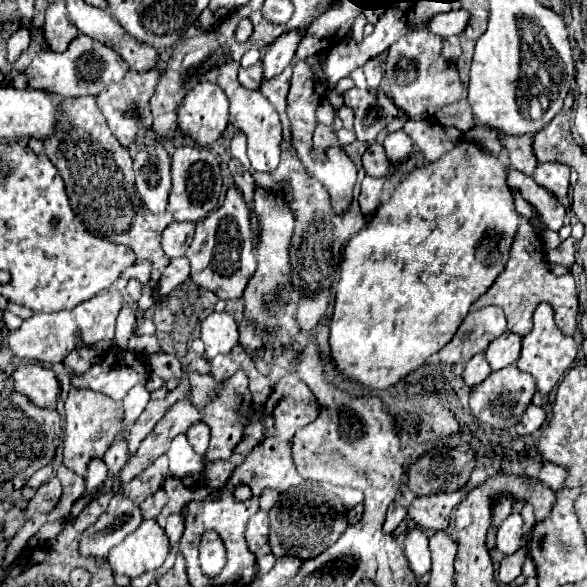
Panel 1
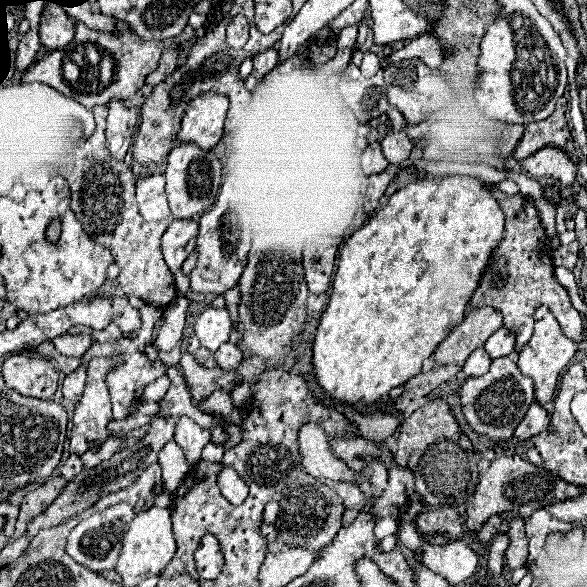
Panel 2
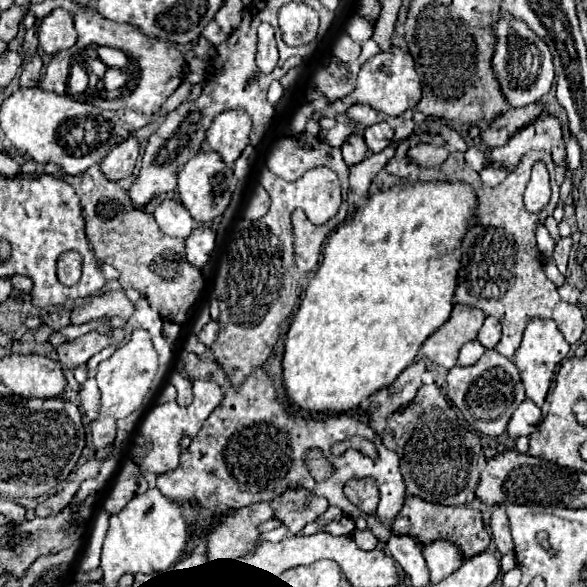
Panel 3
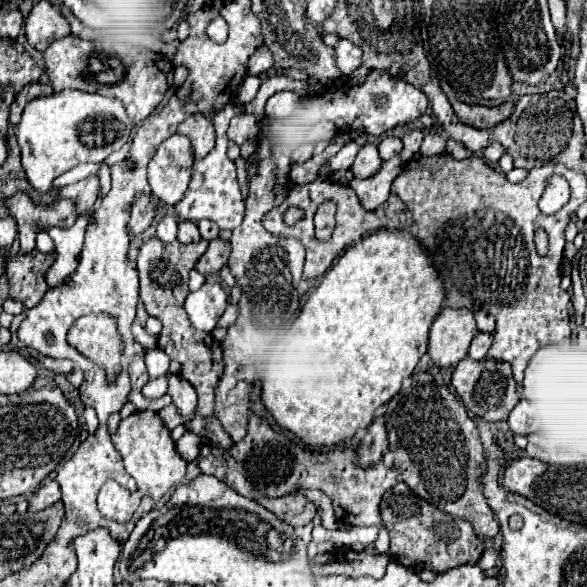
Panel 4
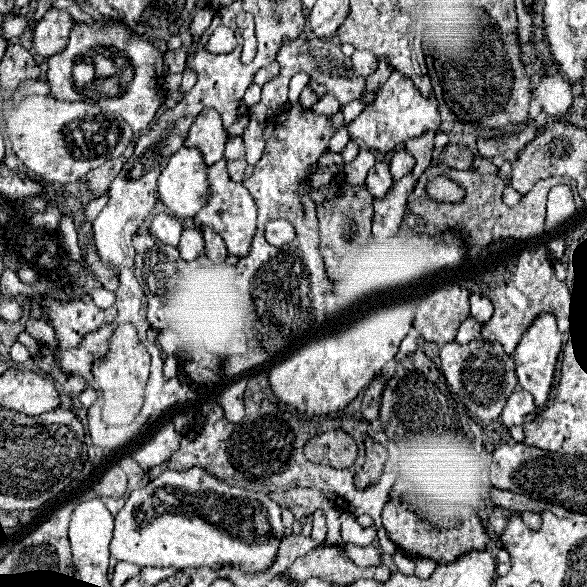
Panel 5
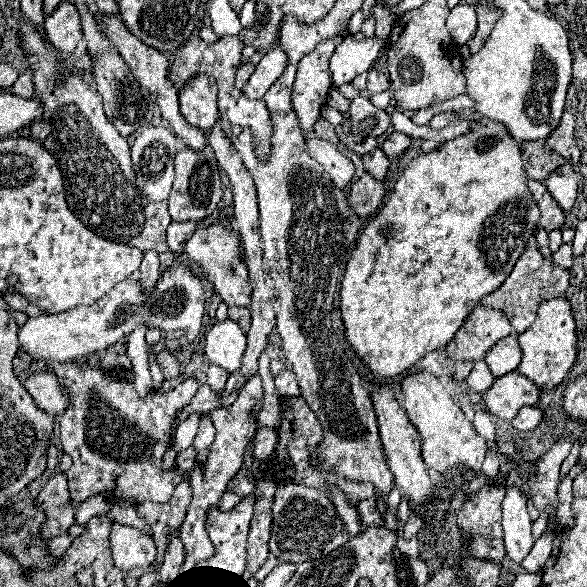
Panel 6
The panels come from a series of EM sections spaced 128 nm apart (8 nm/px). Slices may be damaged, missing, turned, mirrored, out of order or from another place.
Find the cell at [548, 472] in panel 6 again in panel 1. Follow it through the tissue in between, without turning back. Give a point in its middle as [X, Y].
[434, 512]

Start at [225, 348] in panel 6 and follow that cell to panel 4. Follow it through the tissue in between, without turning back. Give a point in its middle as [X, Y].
[204, 308]

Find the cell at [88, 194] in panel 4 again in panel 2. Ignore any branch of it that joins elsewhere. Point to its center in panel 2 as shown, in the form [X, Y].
[122, 122]

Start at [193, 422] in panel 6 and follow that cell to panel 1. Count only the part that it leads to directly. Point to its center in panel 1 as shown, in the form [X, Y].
[183, 460]

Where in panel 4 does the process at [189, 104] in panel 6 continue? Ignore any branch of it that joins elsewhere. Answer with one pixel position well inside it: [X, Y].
[197, 128]

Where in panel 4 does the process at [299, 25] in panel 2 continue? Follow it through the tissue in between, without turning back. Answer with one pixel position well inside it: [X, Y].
[320, 8]

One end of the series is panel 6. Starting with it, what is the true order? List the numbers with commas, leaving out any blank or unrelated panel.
6, 1, 2, 3, 5, 4

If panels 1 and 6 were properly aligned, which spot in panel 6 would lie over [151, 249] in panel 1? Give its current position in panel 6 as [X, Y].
[151, 249]

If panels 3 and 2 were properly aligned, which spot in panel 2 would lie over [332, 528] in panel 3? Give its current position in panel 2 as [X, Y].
[344, 534]

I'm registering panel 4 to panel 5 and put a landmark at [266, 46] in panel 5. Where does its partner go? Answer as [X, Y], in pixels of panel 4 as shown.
[261, 37]

